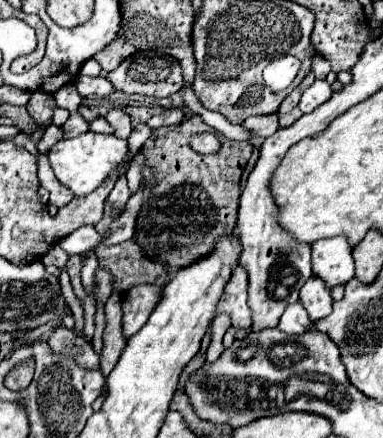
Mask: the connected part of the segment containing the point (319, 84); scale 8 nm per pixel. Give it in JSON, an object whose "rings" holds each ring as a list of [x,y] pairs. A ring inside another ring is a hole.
{"rings":[[[315,79],[313,85],[303,93],[301,97],[301,103],[299,103],[299,109],[303,113],[311,113],[315,107],[319,107],[323,101],[327,101],[327,97],[331,97],[331,85],[323,79]]]}

